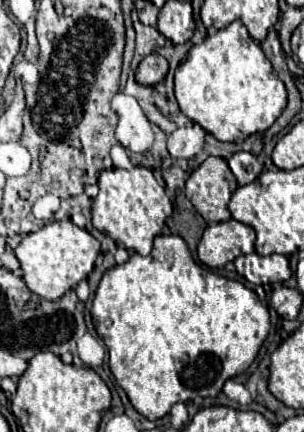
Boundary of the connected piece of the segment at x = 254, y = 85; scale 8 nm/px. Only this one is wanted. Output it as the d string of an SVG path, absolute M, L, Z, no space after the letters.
M232 21L228 27L214 31L200 45L194 45L188 51L186 59L176 67L174 73L174 95L180 111L220 141L238 141L250 137L252 133L266 131L286 107L284 83L274 73L270 61L260 49L260 43L248 35L244 23L240 21Z

